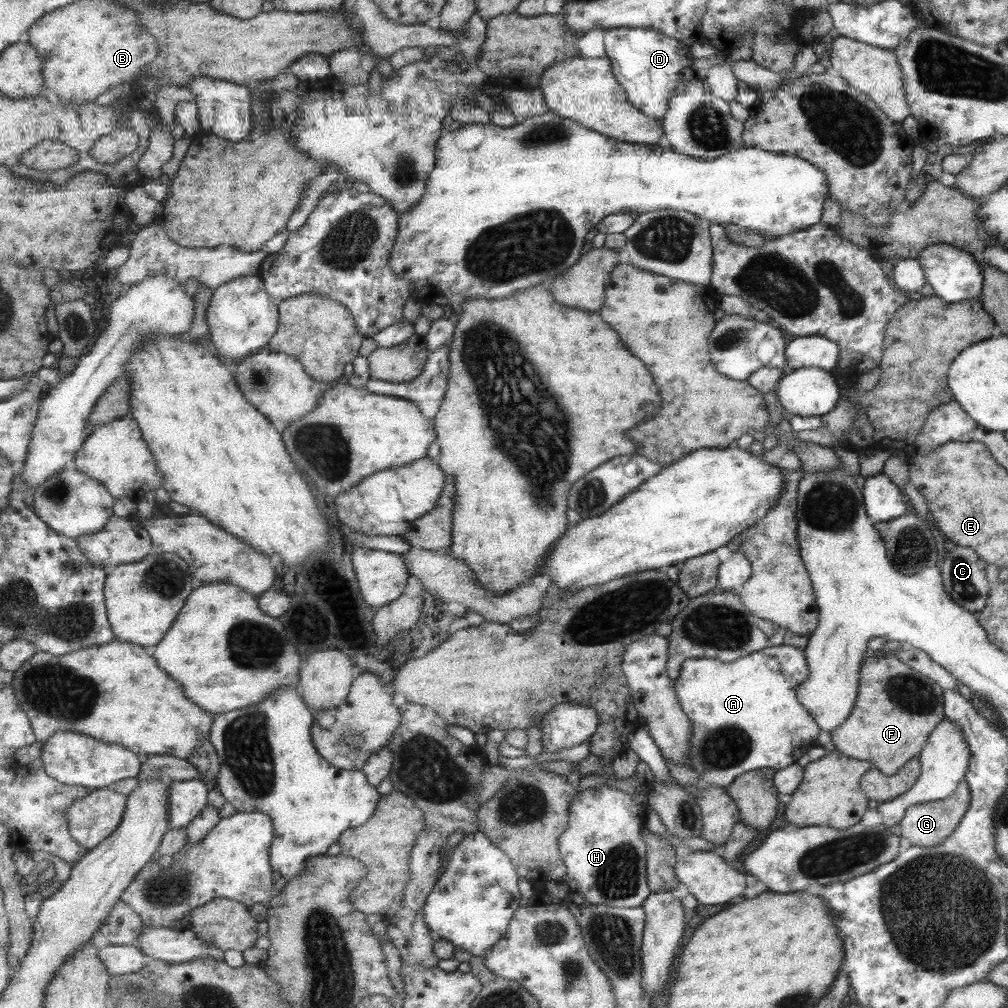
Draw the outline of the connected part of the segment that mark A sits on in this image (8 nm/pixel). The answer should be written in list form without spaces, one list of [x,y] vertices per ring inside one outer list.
[[[775,645],[767,647],[766,649],[747,654],[745,657],[737,658],[733,662],[723,662],[716,658],[688,658],[682,662],[679,676],[673,680],[674,689],[676,690],[676,697],[682,706],[683,712],[691,722],[691,737],[689,738],[690,752],[687,753],[688,764],[685,766],[691,767],[697,774],[697,778],[705,786],[717,786],[717,788],[726,788],[730,786],[735,778],[739,777],[743,772],[757,769],[771,769],[781,770],[789,766],[799,759],[805,750],[816,747],[815,739],[819,731],[818,724],[811,718],[811,714],[807,714],[805,707],[798,702],[796,697],[796,690],[810,674],[808,664],[806,662],[806,655],[803,650],[794,646]]]

